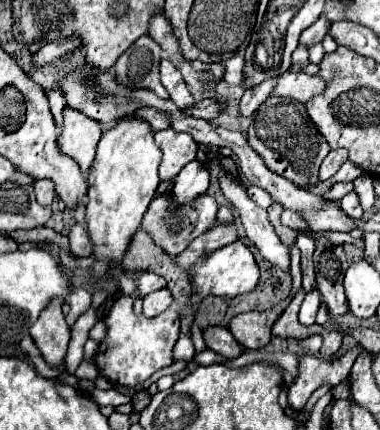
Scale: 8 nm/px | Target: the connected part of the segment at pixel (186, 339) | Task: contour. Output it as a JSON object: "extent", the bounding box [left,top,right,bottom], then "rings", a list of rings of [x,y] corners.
{"extent":[173,242,259,362],"rings":[[[231,242],[215,252],[211,252],[201,264],[195,264],[189,268],[189,278],[191,278],[191,298],[189,304],[181,310],[181,336],[177,340],[177,346],[173,350],[175,360],[187,360],[191,362],[195,356],[195,348],[191,342],[191,326],[195,322],[195,312],[199,310],[199,304],[207,296],[223,296],[223,298],[233,298],[237,294],[249,292],[257,286],[259,282],[259,268],[255,264],[255,258],[251,250],[243,242]]]}

